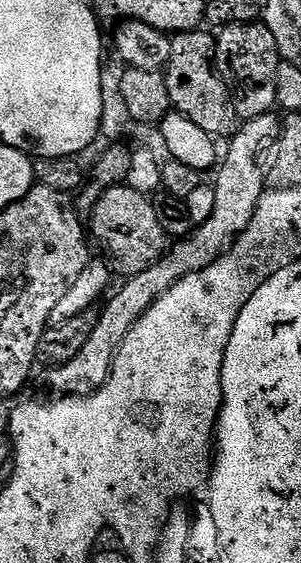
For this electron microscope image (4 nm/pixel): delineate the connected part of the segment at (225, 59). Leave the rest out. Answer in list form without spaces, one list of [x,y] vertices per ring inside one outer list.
[[[262,21],[254,23],[232,23],[222,28],[223,32],[218,32],[215,40],[215,71],[219,78],[225,81],[227,92],[231,95],[231,105],[236,116],[240,115],[240,120],[246,121],[248,119],[256,119],[258,115],[268,114],[276,106],[275,98],[277,97],[277,65],[281,62],[279,57],[279,50],[277,49],[277,41],[273,41],[273,33],[269,33],[267,24]]]

